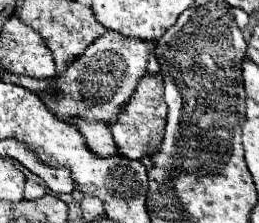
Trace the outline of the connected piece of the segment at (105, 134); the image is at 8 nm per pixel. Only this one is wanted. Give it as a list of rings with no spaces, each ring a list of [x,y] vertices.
[[[69,119],[71,123],[75,123],[81,131],[81,135],[85,135],[85,141],[89,143],[89,149],[95,151],[101,157],[109,157],[109,155],[117,155],[117,147],[113,143],[111,131],[109,127],[105,127],[103,123],[85,123],[81,119]]]

